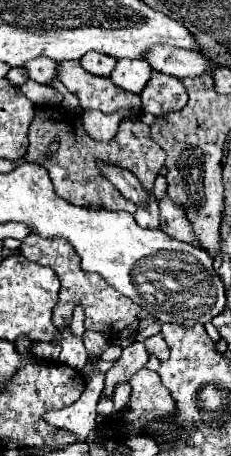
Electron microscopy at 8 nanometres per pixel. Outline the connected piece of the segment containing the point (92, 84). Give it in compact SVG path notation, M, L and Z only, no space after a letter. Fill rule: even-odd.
M77 61L59 63L57 79L79 99L83 109L97 109L103 113L117 113L121 109L133 109L129 121L139 121L141 97L113 85L111 79L93 77L85 73Z

